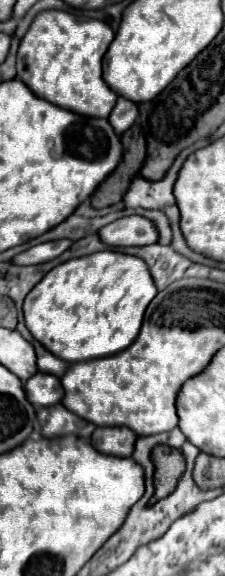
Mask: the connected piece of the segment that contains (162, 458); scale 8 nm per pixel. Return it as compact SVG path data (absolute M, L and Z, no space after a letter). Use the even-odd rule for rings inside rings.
M156 446L152 450L152 462L156 466L156 472L154 472L154 488L156 488L154 498L160 500L176 488L176 482L184 472L184 456L176 448Z

